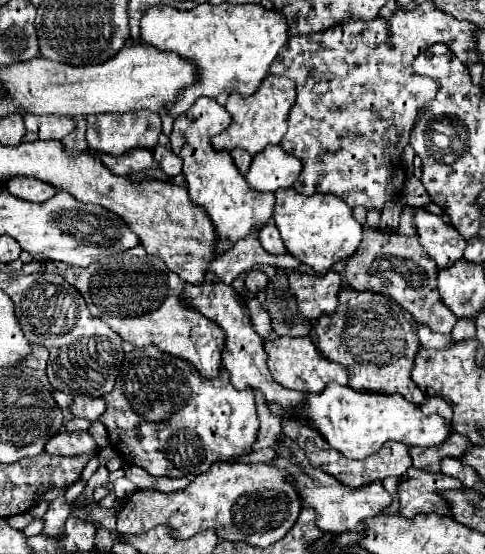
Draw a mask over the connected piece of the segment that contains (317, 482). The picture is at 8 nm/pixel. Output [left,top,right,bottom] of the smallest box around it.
[273,434,389,532]

